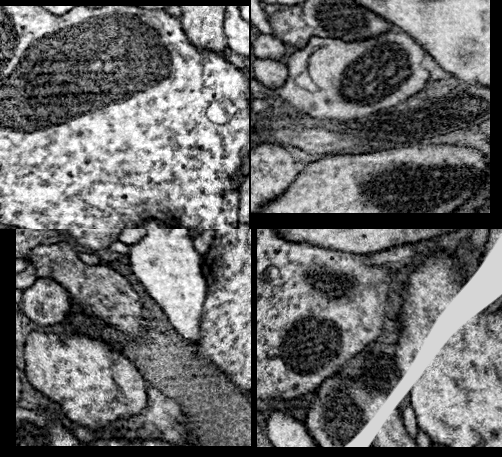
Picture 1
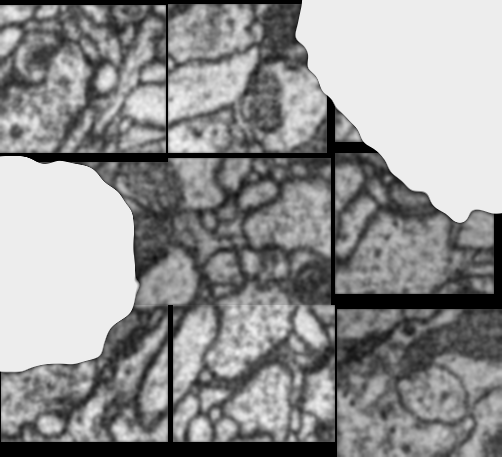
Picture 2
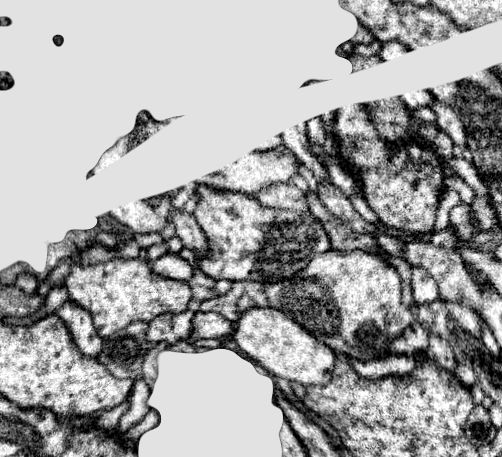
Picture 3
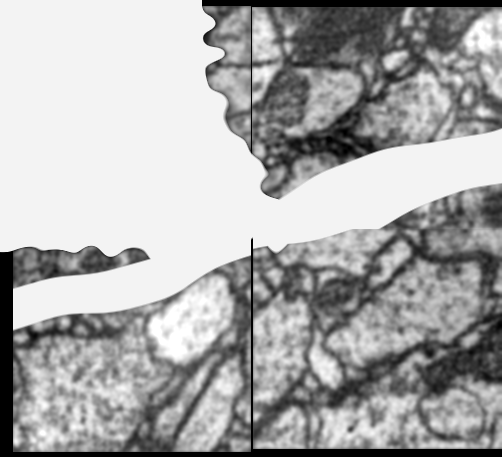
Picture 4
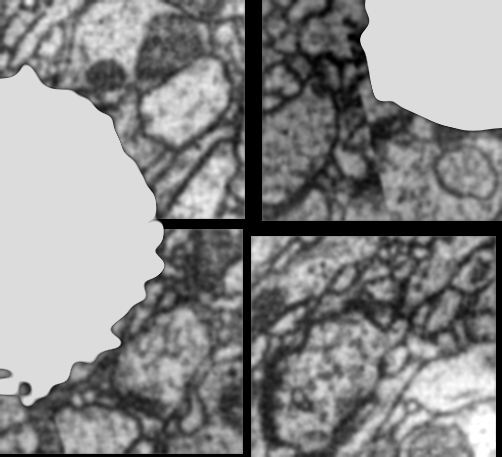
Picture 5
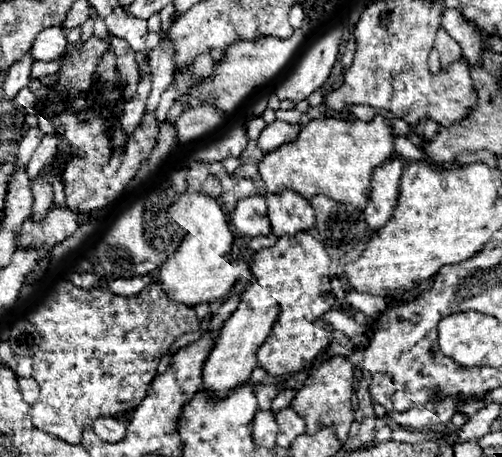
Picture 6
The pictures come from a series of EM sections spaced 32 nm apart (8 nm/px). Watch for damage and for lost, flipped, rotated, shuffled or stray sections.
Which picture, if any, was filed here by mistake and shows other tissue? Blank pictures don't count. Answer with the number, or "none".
1

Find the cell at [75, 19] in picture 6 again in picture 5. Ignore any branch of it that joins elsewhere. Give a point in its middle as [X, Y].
[348, 276]

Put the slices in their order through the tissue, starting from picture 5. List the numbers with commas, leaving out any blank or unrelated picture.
5, 4, 2, 3, 6

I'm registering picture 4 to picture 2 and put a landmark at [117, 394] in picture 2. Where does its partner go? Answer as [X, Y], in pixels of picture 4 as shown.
[153, 447]

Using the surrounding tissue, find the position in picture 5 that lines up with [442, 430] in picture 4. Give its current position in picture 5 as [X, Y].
[456, 190]

